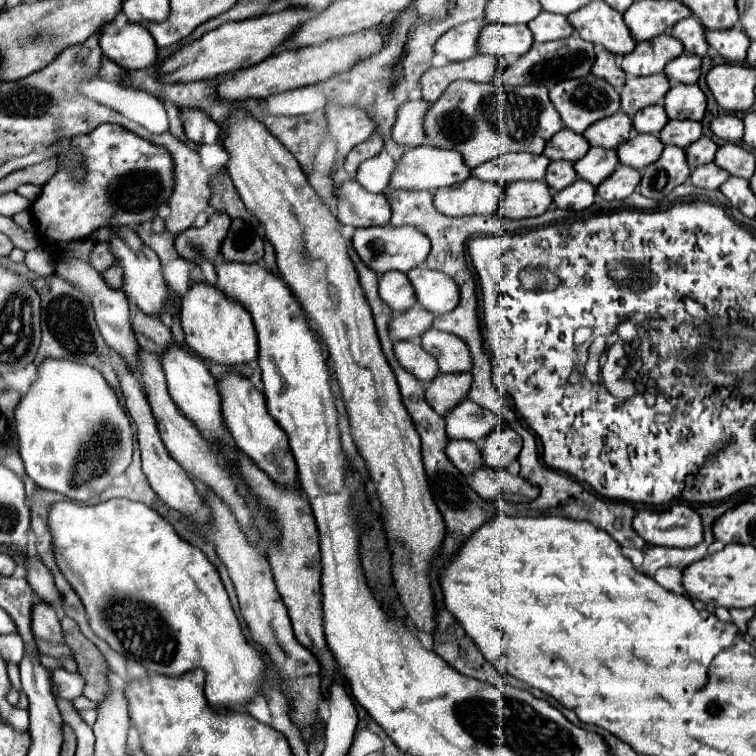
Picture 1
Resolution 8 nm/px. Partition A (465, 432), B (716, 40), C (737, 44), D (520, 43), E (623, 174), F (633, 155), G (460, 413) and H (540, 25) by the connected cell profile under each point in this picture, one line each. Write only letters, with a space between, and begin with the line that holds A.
A G
B C
D
E
F
H

